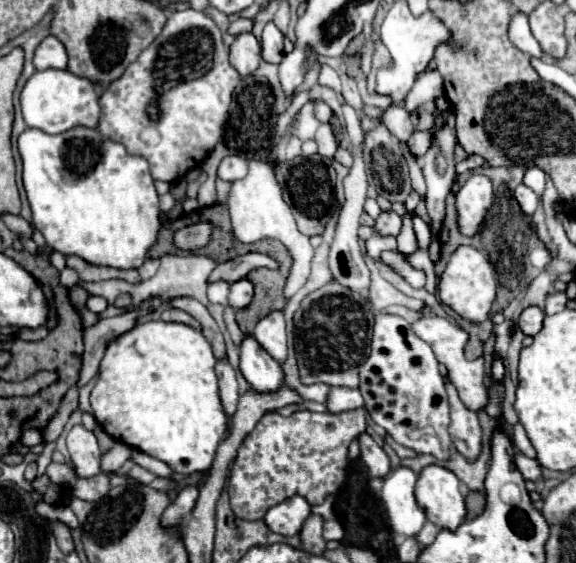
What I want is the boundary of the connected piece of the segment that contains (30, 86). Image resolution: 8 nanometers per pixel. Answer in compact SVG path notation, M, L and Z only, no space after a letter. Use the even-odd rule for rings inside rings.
M46 68L46 70L34 72L26 80L20 92L20 106L22 106L22 116L26 126L38 128L46 134L60 134L74 126L94 128L100 116L94 84L88 78L76 76L70 70L58 70L58 68Z

